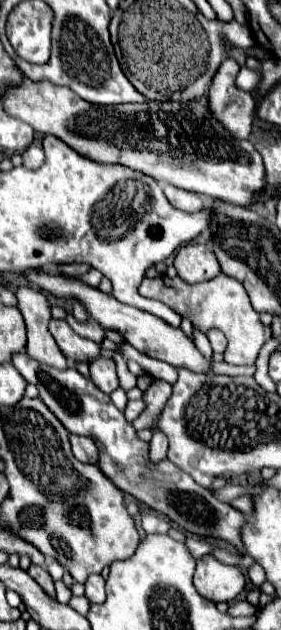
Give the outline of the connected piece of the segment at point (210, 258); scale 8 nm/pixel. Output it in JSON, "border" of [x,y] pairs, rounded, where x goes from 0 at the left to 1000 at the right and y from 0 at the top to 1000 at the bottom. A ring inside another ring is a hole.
{"border":[[[726,387],[648,390],[619,410],[619,425],[633,429],[633,438],[669,451],[726,448],[783,435],[783,419],[762,400]]]}

